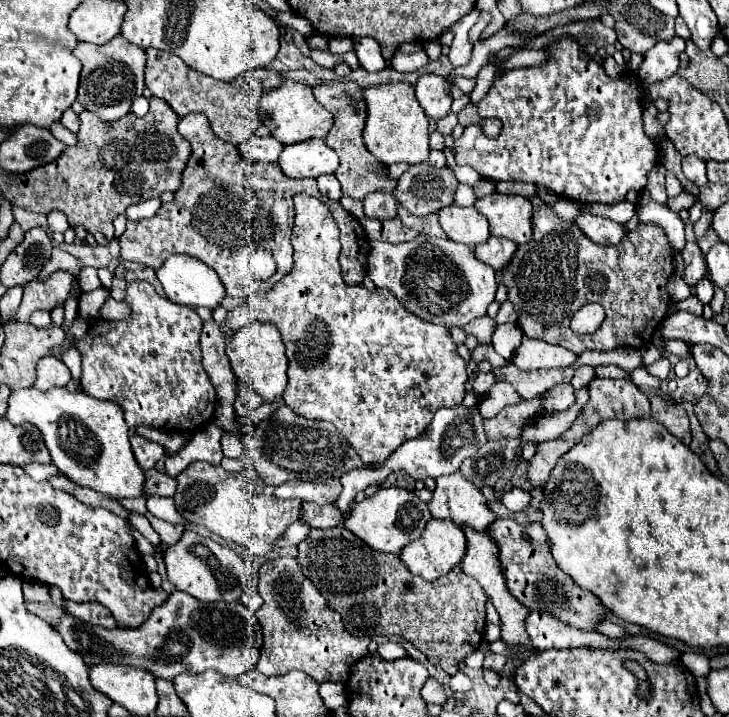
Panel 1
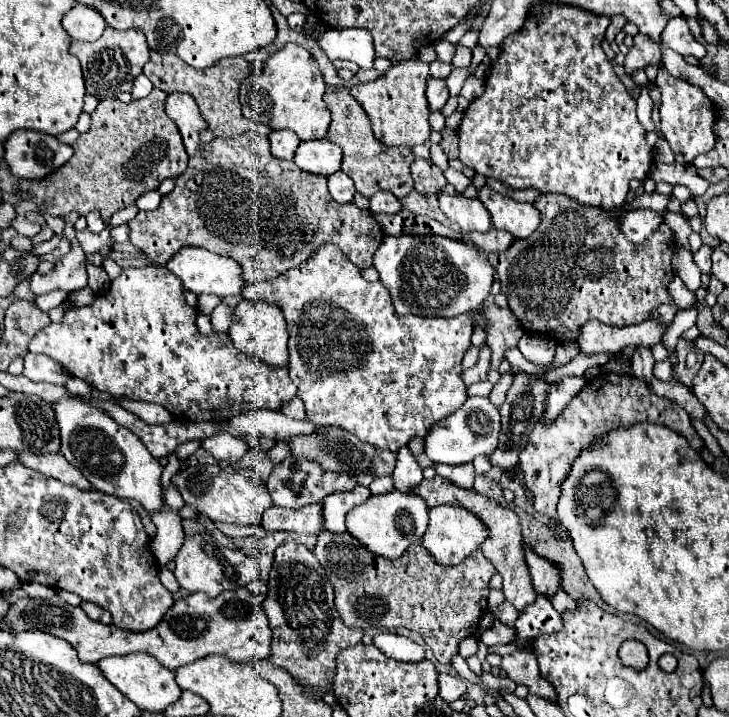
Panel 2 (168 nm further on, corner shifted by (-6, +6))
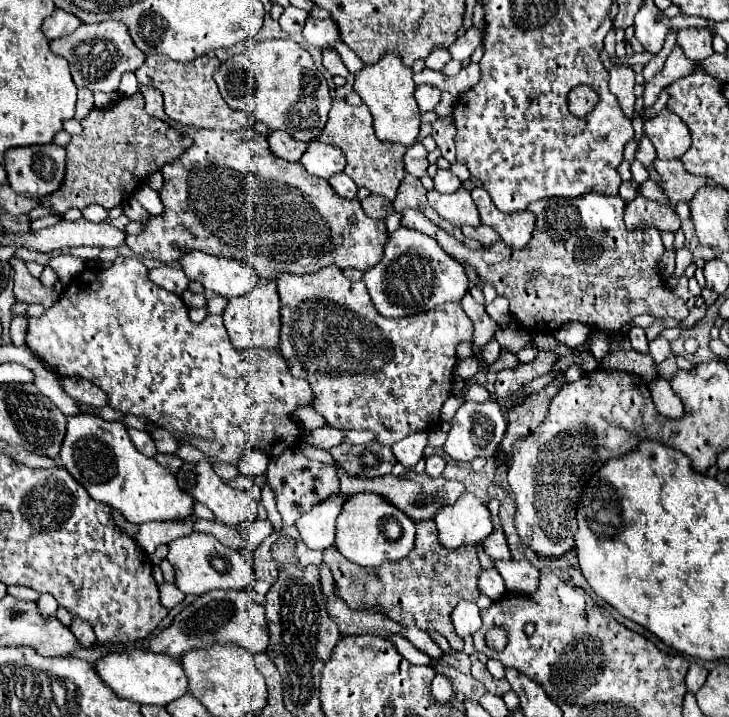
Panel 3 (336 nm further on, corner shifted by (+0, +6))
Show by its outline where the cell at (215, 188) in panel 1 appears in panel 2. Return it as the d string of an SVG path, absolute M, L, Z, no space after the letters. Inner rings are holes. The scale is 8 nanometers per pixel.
M168 94L166 102L166 114L176 122L180 128L180 134L184 138L186 152L190 156L188 168L182 176L178 176L176 186L170 194L162 198L162 204L158 210L152 212L138 212L134 220L128 222L130 226L130 242L140 248L154 264L166 266L172 254L176 254L184 246L200 246L214 254L234 258L244 274L246 284L256 284L264 280L274 280L276 276L284 274L290 268L296 268L302 264L308 254L318 248L318 244L332 242L336 244L352 264L356 264L360 270L372 266L372 256L384 240L382 228L374 226L374 216L368 210L360 210L354 202L350 204L338 204L330 200L326 178L312 172L302 172L294 162L278 160L270 154L268 138L260 136L258 132L250 130L234 138L214 138L210 144L206 144L204 150L198 150L198 134L208 124L202 118L198 104L188 94ZM310 226L314 228L314 234L318 236L318 242L310 242Z

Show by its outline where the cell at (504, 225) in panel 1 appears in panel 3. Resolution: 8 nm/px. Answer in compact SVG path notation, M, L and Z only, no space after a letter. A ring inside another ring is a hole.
M474 188L472 190L472 198L474 204L480 212L480 222L494 228L500 238L512 246L512 248L524 248L534 232L534 214L530 210L524 212L500 212L494 204L492 198L488 196L488 192L484 188Z

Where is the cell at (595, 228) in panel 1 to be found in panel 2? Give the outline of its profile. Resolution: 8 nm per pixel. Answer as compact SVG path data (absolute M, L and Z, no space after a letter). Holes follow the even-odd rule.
M628 210L626 214L618 216L616 224L618 230L632 242L632 244L640 244L644 242L654 228L658 228L658 224L662 224L662 214L654 212L654 210Z

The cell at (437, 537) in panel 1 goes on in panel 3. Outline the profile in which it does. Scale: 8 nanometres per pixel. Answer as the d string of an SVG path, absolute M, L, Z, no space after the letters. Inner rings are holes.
M464 492L454 504L444 506L434 516L434 522L438 526L440 544L448 550L478 544L494 530L488 506L470 492Z

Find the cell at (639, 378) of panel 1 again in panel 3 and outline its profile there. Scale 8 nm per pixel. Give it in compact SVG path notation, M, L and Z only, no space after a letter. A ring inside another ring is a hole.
M658 336L652 344L650 344L650 356L654 358L656 364L660 364L664 358L668 358L672 354L670 350L670 342L664 336Z

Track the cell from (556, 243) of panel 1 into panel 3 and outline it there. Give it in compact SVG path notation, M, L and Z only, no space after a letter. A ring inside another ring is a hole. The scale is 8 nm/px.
M588 192L578 198L544 198L528 206L536 214L536 232L522 250L508 248L504 242L480 250L468 250L470 264L478 270L480 278L492 284L498 296L510 300L510 312L528 330L552 332L558 326L578 320L588 326L620 328L638 314L650 314L654 318L686 320L688 308L658 276L658 260L664 254L660 230L626 230L622 212L624 200L620 196L604 196L600 192Z

